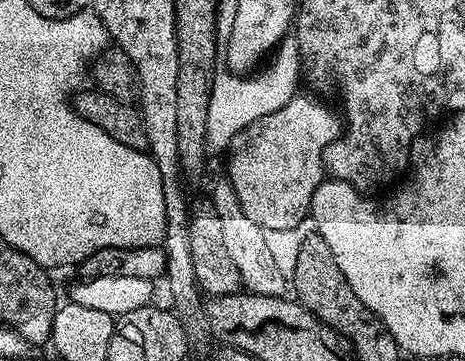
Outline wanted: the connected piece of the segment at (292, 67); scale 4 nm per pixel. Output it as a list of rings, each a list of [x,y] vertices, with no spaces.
[[[286,40],[281,43],[275,57],[277,59],[270,70],[262,69],[252,76],[224,72],[225,74],[218,73],[214,77],[209,105],[209,125],[215,128],[215,138],[222,142],[222,147],[231,145],[233,138],[243,133],[251,124],[255,124],[255,120],[271,116],[271,112],[279,112],[283,104],[294,98],[298,89],[296,86],[297,74],[299,78],[299,51],[292,41]]]

